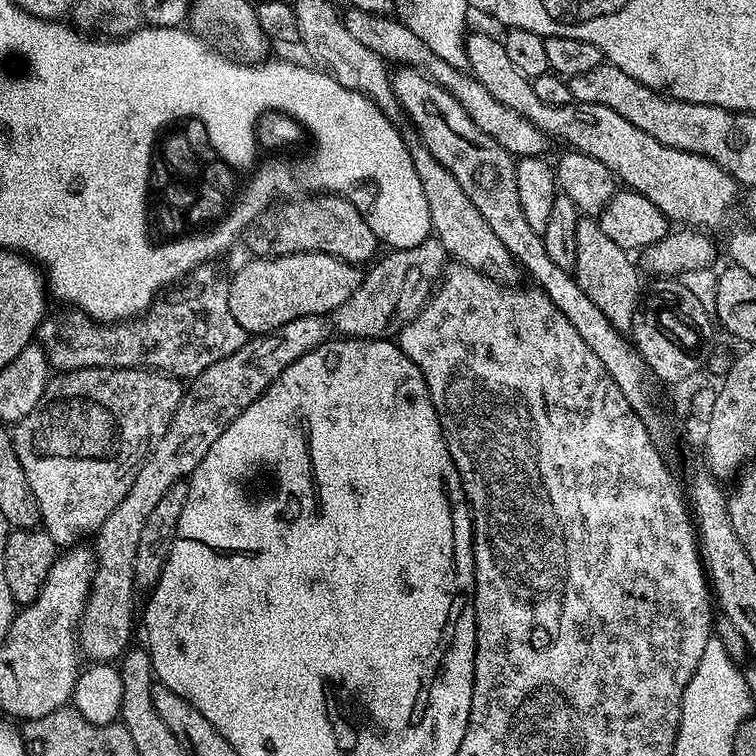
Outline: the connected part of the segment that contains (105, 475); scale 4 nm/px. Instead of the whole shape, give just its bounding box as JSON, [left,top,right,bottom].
[11,367,185,546]

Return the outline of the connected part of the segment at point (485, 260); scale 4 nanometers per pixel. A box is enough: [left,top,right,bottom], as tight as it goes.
[408,139,522,286]

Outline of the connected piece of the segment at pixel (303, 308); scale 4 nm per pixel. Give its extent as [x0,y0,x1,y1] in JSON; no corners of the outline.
[229,252,362,334]

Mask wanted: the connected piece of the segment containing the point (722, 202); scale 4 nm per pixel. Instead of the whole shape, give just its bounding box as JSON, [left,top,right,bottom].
[465,32,738,230]

